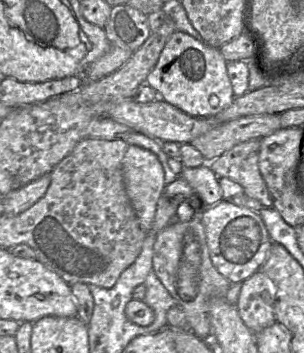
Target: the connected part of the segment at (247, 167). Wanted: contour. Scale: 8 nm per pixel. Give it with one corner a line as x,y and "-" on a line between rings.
251,139
207,163
218,177
237,182
248,196
258,200
265,208
272,208
271,195
258,167
259,148
260,139

